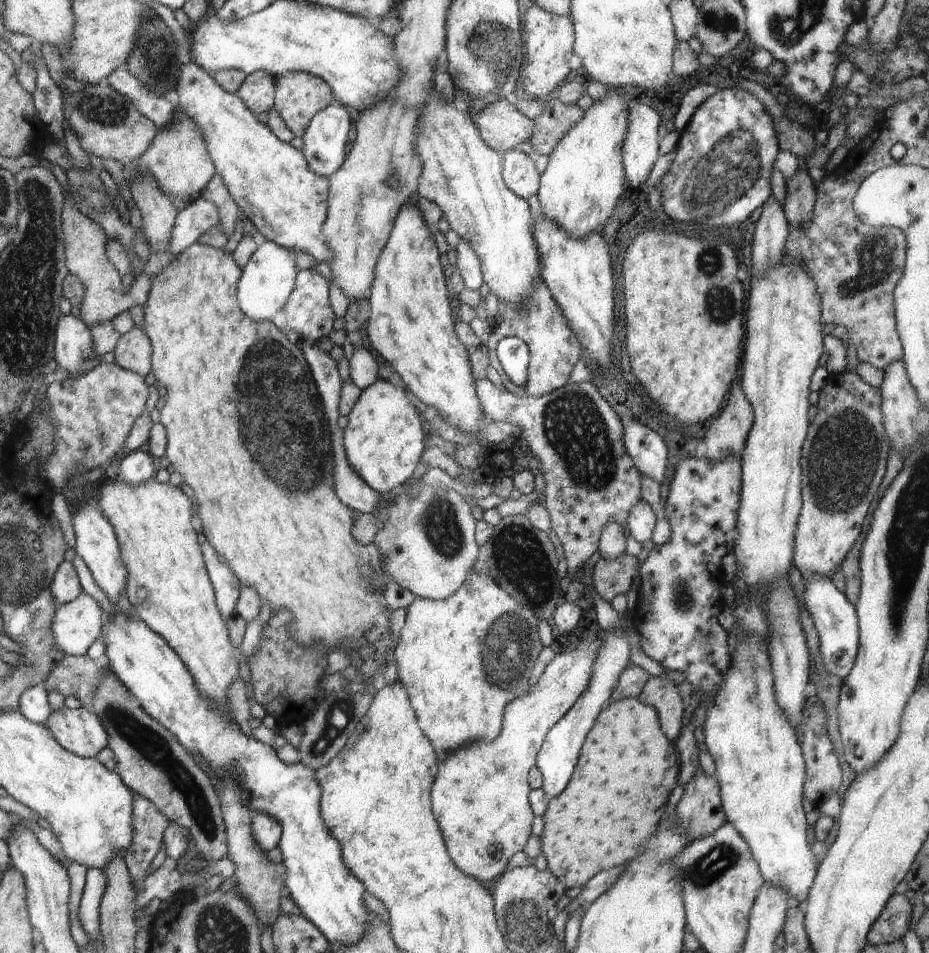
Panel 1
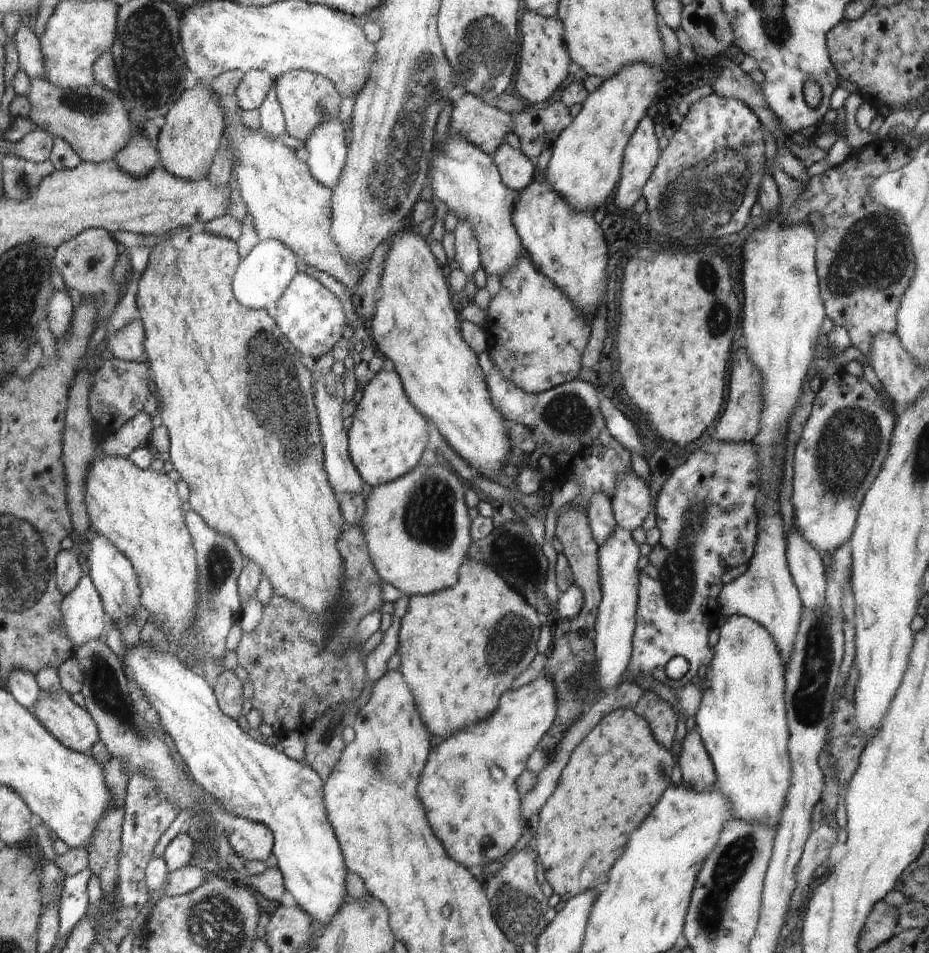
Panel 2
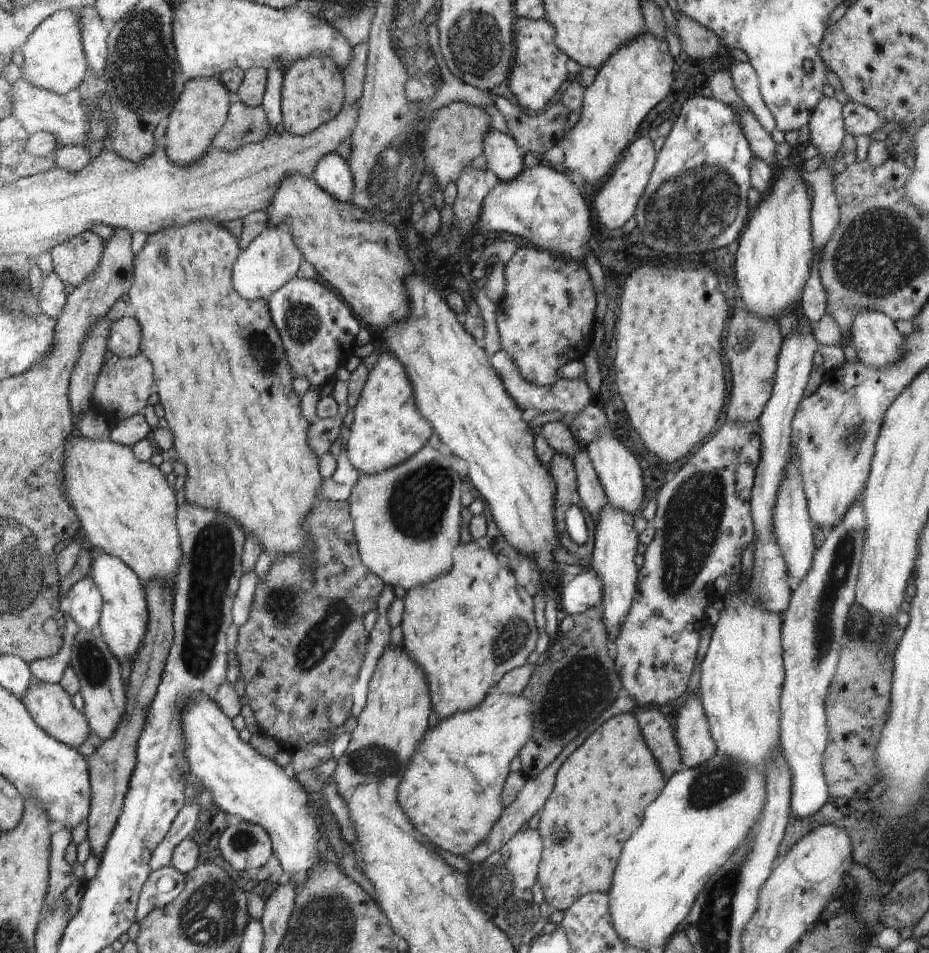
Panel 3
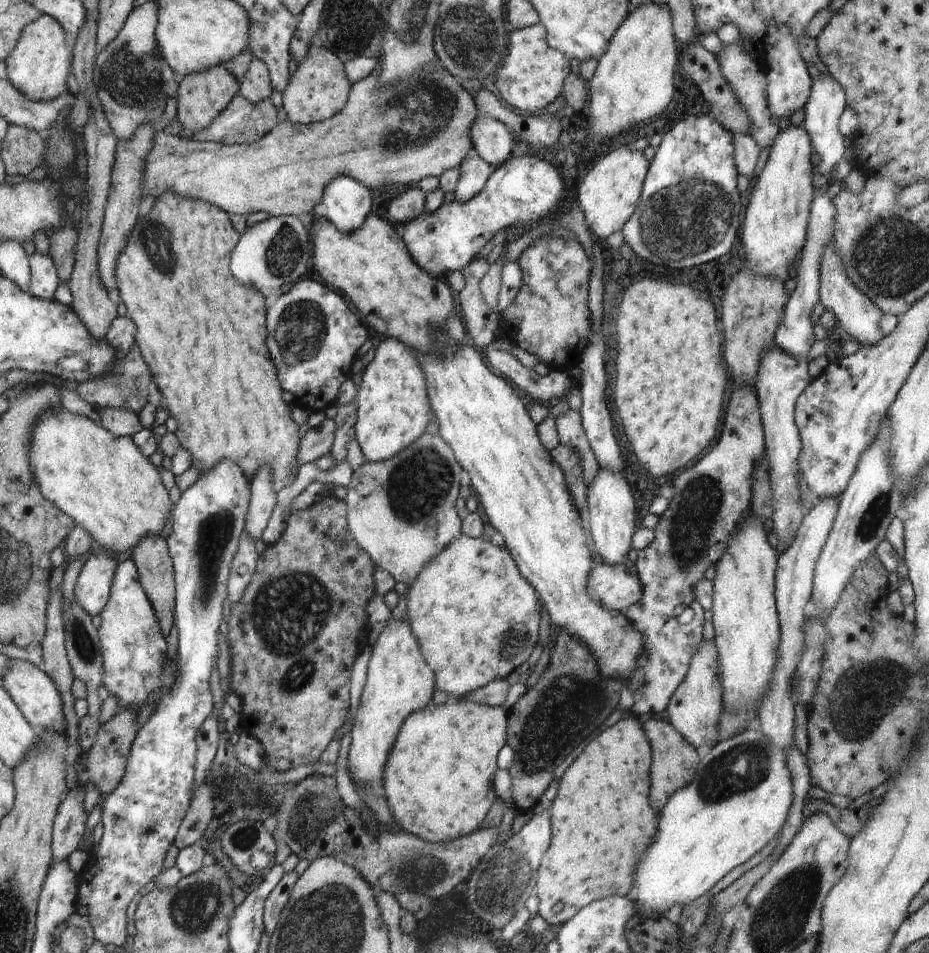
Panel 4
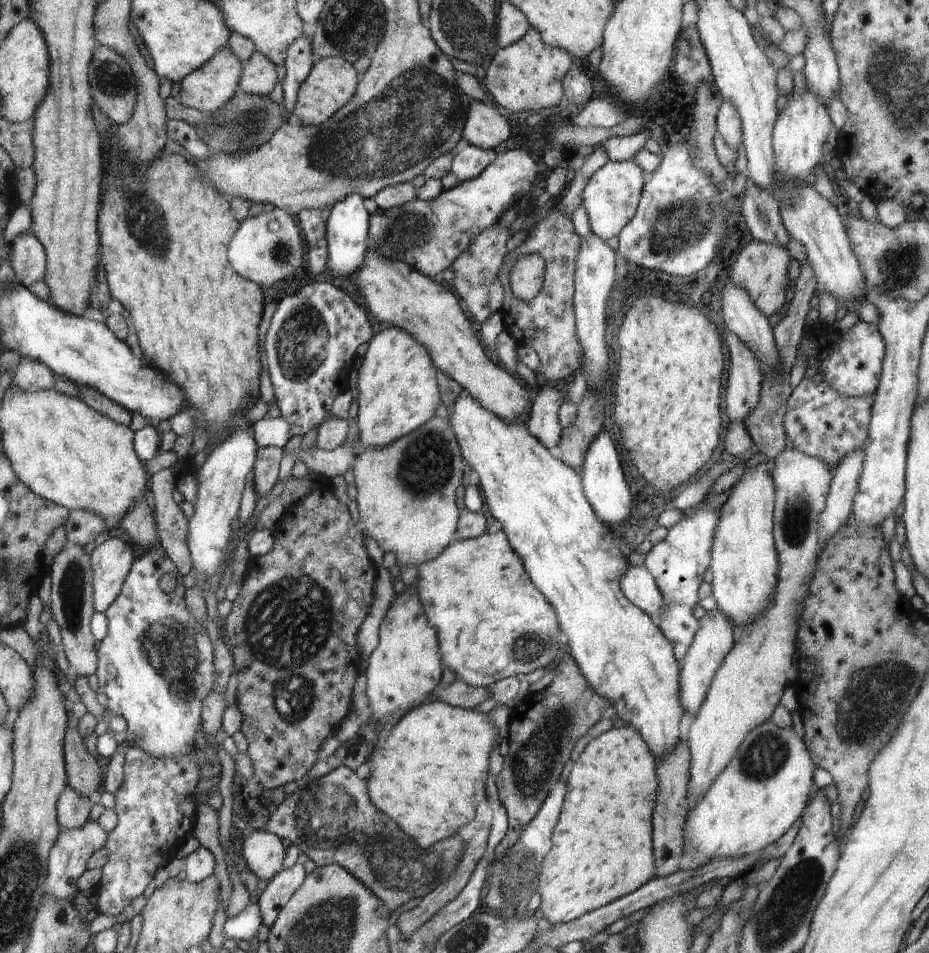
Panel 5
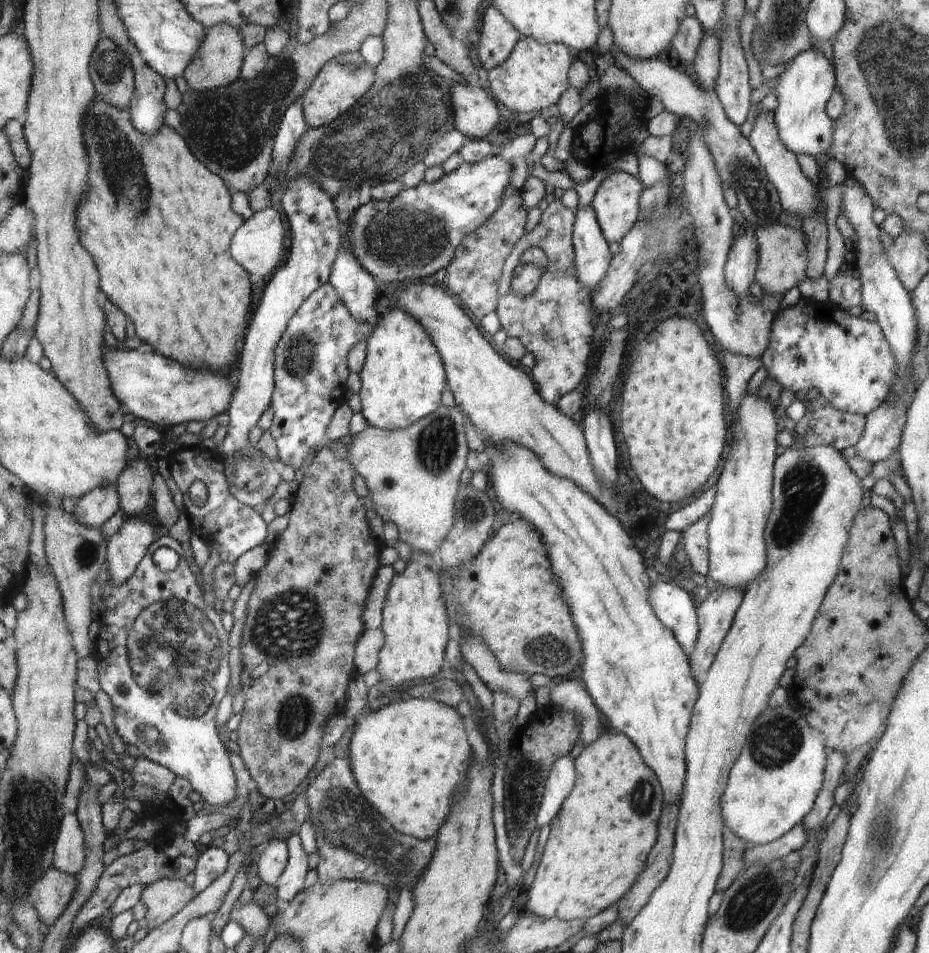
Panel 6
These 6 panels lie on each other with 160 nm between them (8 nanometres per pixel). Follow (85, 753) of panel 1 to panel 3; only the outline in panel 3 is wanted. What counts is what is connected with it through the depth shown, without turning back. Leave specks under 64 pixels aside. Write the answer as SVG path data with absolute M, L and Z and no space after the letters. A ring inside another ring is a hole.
M33 676L30 678L30 682L27 684L21 699L24 706L27 706L30 711L31 717L52 738L76 749L86 740L91 730L91 725L87 721L86 715L79 712L72 705L71 695L63 689L63 686L60 686L60 683L47 683Z

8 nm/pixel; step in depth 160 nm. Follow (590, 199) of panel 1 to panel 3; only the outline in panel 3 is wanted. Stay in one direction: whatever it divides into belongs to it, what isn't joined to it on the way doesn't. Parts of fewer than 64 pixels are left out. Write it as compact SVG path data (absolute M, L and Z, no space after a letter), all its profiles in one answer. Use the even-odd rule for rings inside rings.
M646 30L639 34L639 37L632 39L629 43L624 43L619 49L611 54L608 62L600 66L594 82L585 88L583 96L582 114L580 120L570 132L570 140L563 140L566 168L573 173L578 172L586 182L596 184L600 182L606 174L610 174L612 168L610 164L618 164L628 145L645 129L646 118L650 116L652 108L666 98L672 86L672 56L668 52L668 44L664 37L653 35Z

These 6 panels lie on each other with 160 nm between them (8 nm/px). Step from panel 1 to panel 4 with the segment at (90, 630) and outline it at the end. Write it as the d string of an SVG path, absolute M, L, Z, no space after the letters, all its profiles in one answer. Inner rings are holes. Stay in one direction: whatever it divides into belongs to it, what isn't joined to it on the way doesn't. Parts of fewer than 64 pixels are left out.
M95 549L93 554L88 556L75 584L75 598L89 615L96 616L103 612L102 608L106 608L112 594L113 579L118 566L118 559L106 555L105 551Z

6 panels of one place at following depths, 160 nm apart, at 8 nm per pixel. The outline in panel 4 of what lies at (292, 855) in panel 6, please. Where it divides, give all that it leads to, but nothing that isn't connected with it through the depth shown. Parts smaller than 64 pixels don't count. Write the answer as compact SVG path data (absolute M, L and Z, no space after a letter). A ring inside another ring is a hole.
M294 869L284 873L272 892L269 892L266 897L263 906L263 925L266 933L271 935L276 930L281 910L286 906L292 887L298 877L298 873Z

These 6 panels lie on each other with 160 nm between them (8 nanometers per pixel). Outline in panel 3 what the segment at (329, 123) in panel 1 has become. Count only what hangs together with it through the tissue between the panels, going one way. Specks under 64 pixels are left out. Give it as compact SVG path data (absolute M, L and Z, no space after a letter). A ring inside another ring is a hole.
M330 153L322 158L313 176L316 184L337 201L352 203L353 176L349 164L339 154Z

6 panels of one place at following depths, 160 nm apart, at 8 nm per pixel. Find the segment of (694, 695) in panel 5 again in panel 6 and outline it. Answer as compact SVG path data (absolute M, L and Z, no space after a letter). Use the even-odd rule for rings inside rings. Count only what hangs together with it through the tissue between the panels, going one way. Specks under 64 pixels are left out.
M718 586L714 588L712 592L697 604L696 613L698 618L698 637L696 638L696 644L694 644L694 650L692 654L688 656L688 662L690 664L690 672L692 676L697 679L702 672L708 671L708 668L714 662L714 658L720 649L720 646L724 643L724 638L728 634L729 629L735 620L736 612L743 602L743 592L740 588L726 588L726 586Z

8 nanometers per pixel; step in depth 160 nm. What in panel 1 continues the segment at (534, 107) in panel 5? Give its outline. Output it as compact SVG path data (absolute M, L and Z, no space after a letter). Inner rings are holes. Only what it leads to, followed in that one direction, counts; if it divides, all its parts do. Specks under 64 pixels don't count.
M536 4L524 12L522 32L527 34L527 37L521 80L524 92L533 99L544 101L544 96L548 96L570 74L568 60L572 56L572 44L575 44L575 26L572 26L572 21L570 16L550 14Z

